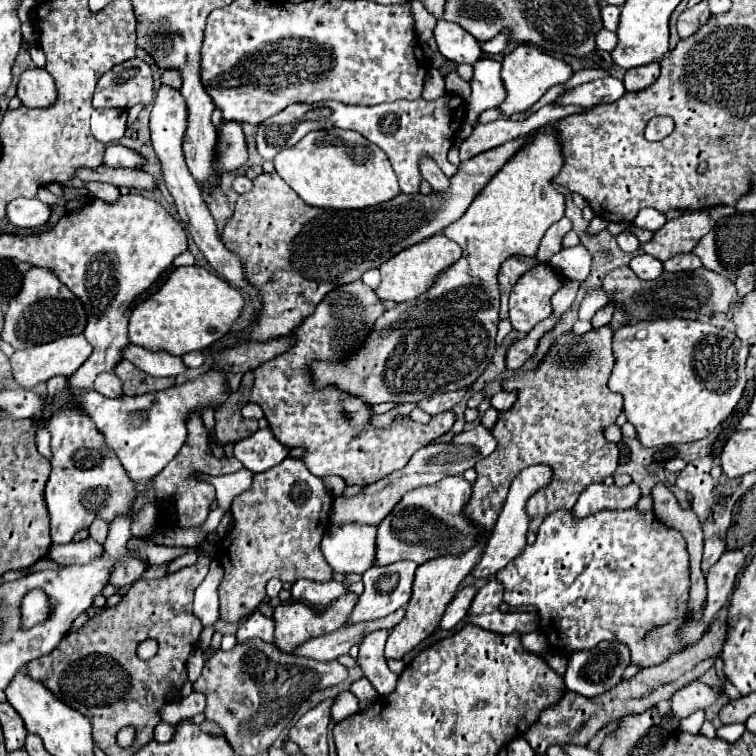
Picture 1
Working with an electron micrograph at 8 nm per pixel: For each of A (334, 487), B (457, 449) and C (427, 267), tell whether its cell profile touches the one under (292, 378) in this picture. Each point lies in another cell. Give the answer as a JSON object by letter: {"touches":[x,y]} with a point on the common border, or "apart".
{"A":{"touches":[336,475]},"B":{"touches":[398,469]},"C":{"touches":[378,295]}}

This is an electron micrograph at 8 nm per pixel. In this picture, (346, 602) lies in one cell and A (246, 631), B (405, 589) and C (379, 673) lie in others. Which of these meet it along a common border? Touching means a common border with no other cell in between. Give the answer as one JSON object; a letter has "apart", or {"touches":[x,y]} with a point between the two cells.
{"A":{"touches":[274,628]},"B":{"touches":[351,610]},"C":"apart"}

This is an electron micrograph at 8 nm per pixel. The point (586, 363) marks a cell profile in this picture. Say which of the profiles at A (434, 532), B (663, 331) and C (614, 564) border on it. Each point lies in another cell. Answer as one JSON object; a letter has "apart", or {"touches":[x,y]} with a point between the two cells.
{"A":{"touches":[471,516]},"B":{"touches":[611,370]},"C":{"touches":[557,510]}}

